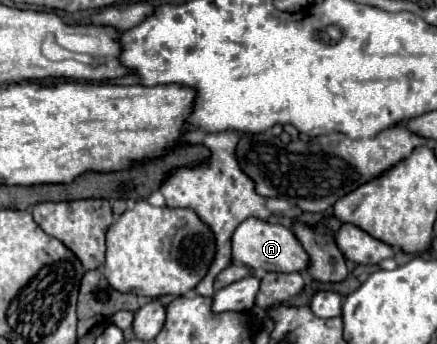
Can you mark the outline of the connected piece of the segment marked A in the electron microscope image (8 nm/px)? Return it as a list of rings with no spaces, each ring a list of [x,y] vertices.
[[[248,218],[236,228],[232,236],[232,256],[234,260],[250,266],[254,272],[304,272],[310,268],[310,256],[292,230],[258,218]]]

